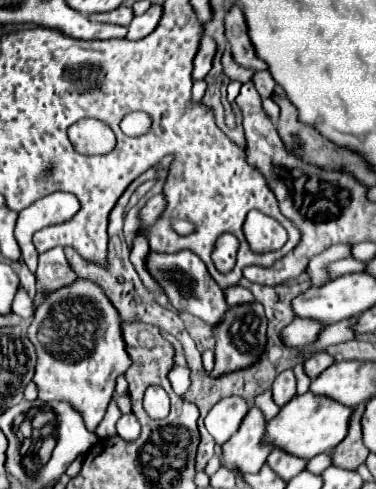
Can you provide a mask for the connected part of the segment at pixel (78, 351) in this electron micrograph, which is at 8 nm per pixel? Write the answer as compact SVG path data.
M78 277L76 283L70 283L68 287L60 287L52 293L48 293L42 301L42 305L34 311L34 319L28 327L28 339L36 347L36 375L34 383L38 385L38 399L42 401L54 401L64 399L70 401L84 417L84 423L90 431L96 429L96 425L102 421L106 407L114 395L116 377L127 371L132 361L124 347L124 337L120 335L120 313L108 297L104 297L104 291L100 285L96 285L90 279Z

